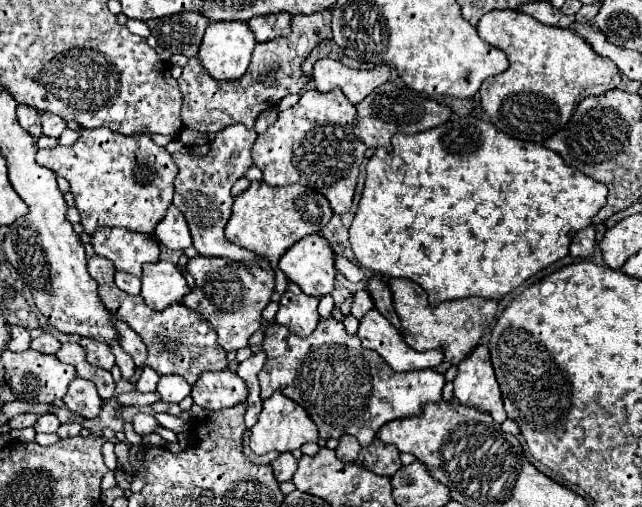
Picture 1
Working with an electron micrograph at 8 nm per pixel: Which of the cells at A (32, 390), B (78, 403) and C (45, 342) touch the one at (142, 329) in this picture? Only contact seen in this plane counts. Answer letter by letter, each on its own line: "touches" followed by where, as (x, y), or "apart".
A: apart
B: apart
C: apart

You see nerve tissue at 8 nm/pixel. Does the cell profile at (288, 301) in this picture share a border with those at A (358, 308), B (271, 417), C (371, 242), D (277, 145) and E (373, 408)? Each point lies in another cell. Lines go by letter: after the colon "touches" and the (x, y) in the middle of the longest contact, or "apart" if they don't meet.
A: apart
B: apart
C: apart
D: apart
E: touches (296, 333)

